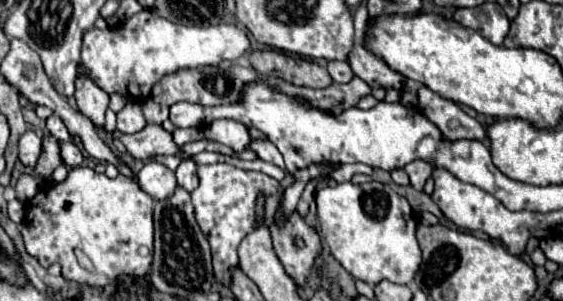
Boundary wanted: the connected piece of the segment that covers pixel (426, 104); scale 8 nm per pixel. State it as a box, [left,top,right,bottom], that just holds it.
[418,87,486,141]

